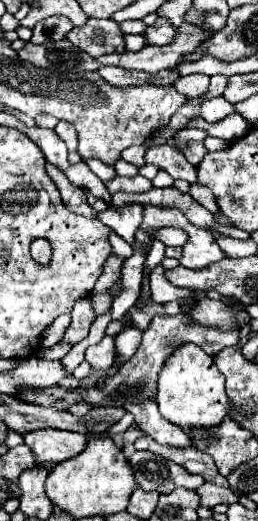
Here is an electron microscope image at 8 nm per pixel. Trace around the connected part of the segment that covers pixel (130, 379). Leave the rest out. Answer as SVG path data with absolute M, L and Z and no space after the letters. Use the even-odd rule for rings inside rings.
M179 313L175 317L155 317L149 325L149 329L143 333L143 343L139 345L137 353L125 361L119 371L113 377L107 377L103 383L103 389L99 387L91 387L91 389L73 389L67 391L59 385L53 385L49 389L23 389L17 399L25 401L25 403L35 403L35 405L43 405L43 407L53 407L59 411L67 411L71 405L83 401L89 403L93 407L123 407L127 401L147 401L147 399L155 399L157 393L157 377L161 367L165 365L167 357L181 345L185 343L195 343L199 345L205 353L209 355L217 355L221 349L237 345L239 343L239 329L221 333L217 329L207 329L201 325L195 325L195 321L191 321L189 315Z

